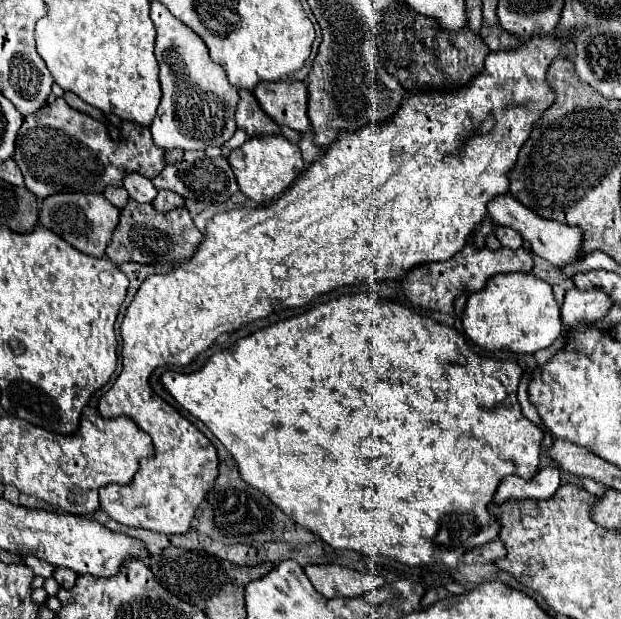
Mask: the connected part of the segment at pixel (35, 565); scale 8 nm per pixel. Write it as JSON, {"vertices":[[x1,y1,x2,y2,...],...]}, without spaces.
{"vertices":[[25,556,25,564,33,570,35,576,41,576,41,578,51,578,53,576,53,568,51,564,43,562,43,560,37,560,35,556]]}

